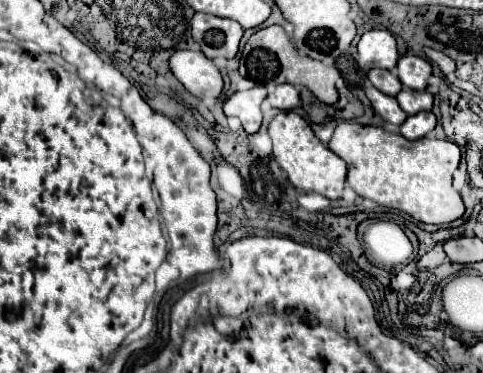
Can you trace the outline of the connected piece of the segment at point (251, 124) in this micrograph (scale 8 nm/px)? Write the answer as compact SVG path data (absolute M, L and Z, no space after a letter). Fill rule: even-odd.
M256 84L251 90L235 92L223 106L227 116L235 116L241 120L247 134L255 134L261 126L261 102L267 96L264 84Z

